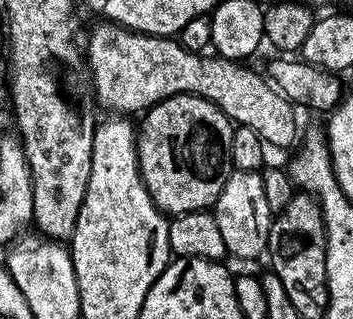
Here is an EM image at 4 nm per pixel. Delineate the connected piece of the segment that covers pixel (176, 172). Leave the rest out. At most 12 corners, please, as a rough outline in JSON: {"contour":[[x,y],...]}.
{"contour":[[202,96],[144,113],[137,164],[170,217],[216,205],[235,169]]}

